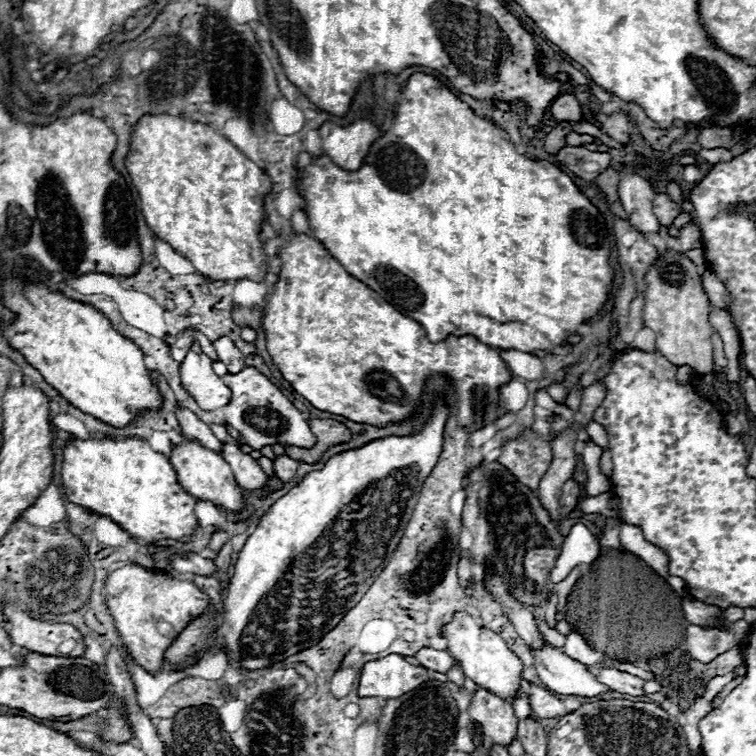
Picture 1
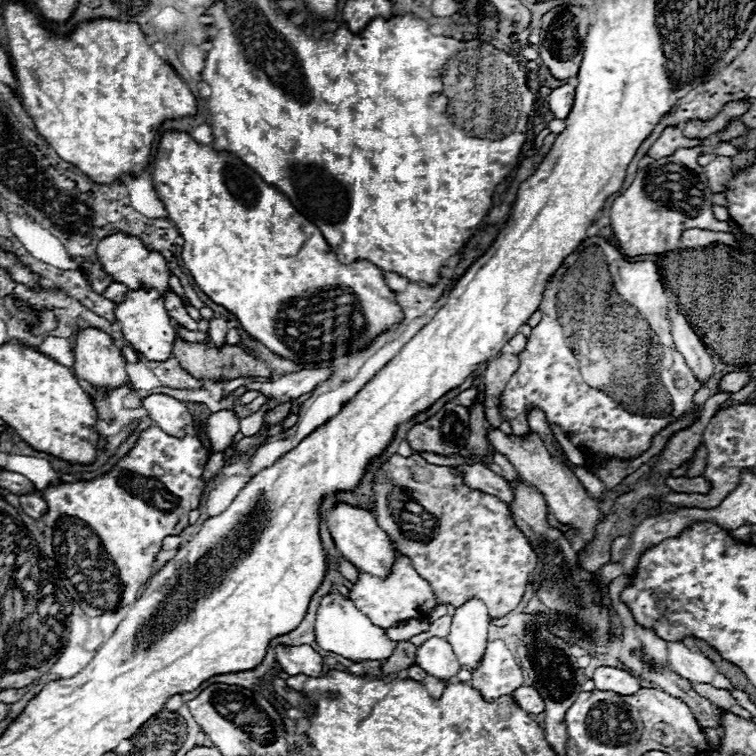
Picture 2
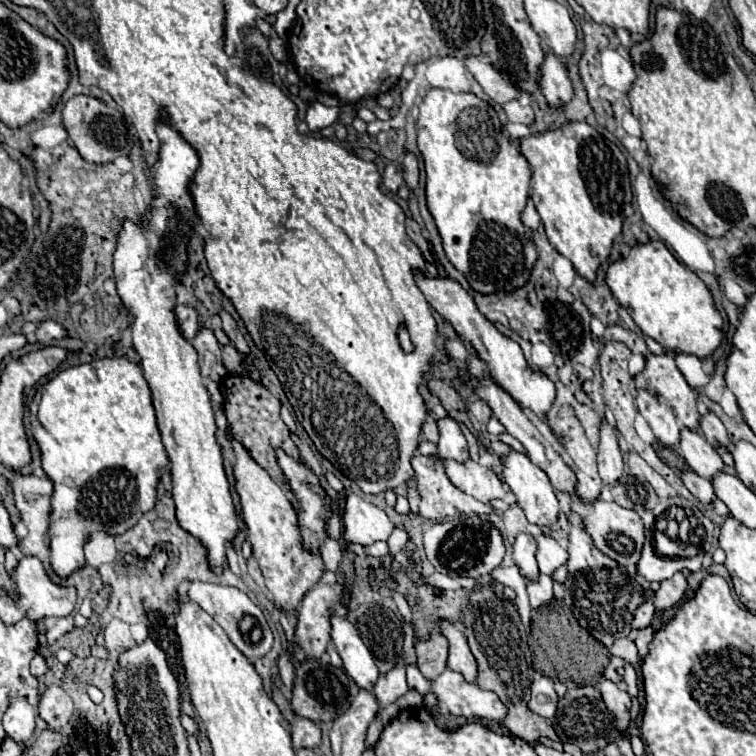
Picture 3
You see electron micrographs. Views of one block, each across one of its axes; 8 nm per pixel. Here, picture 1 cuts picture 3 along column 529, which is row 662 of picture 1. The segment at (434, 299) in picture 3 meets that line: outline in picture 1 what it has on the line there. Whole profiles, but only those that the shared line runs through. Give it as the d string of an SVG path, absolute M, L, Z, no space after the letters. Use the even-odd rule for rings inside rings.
M400 654L366 662L358 680L358 696L398 698L428 680L426 668L406 662Z

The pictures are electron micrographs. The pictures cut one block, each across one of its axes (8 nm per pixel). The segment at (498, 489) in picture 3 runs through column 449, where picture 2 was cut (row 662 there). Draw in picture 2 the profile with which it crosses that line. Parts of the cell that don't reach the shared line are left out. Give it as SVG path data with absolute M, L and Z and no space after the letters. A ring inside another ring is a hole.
M470 598L456 608L446 640L454 648L454 654L458 656L462 668L474 668L484 656L488 626L488 610L478 598Z

